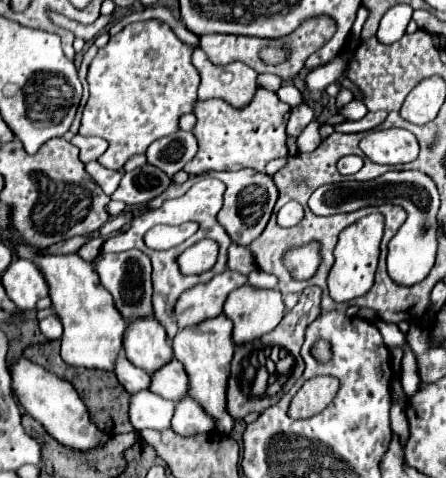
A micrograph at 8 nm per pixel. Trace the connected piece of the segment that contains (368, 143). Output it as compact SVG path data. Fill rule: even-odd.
M406 129L372 131L360 141L364 155L380 165L408 163L418 155L418 141Z

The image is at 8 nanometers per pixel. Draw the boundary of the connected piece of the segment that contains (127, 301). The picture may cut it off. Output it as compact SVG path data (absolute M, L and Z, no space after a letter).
M130 249L124 253L106 253L94 259L102 285L112 293L116 309L124 315L126 321L152 317L152 267L148 255L138 249Z

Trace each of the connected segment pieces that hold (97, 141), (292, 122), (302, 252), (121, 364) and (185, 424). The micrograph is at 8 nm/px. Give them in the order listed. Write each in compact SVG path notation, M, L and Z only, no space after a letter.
M74 135L72 143L80 149L80 161L82 163L96 161L104 153L104 149L108 149L108 143L102 137L82 137L82 135Z
M303 103L290 112L288 125L286 125L286 135L288 135L288 149L290 155L296 155L296 139L302 133L302 129L306 127L314 119L314 112L310 106Z
M312 241L300 247L292 247L284 253L284 265L290 271L290 275L298 281L308 280L318 271L322 263L320 257L320 243Z
M118 357L118 369L114 369L114 375L118 377L118 381L122 381L124 389L128 393L138 393L150 387L150 375L134 365L130 365L130 361L126 357Z
M186 399L176 405L172 429L180 435L196 435L216 431L216 419L210 417L196 399Z

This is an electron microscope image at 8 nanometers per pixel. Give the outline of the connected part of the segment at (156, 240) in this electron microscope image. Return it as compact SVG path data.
M186 222L181 225L169 226L165 230L150 231L146 235L146 243L150 249L170 249L191 237L199 228L196 222Z

